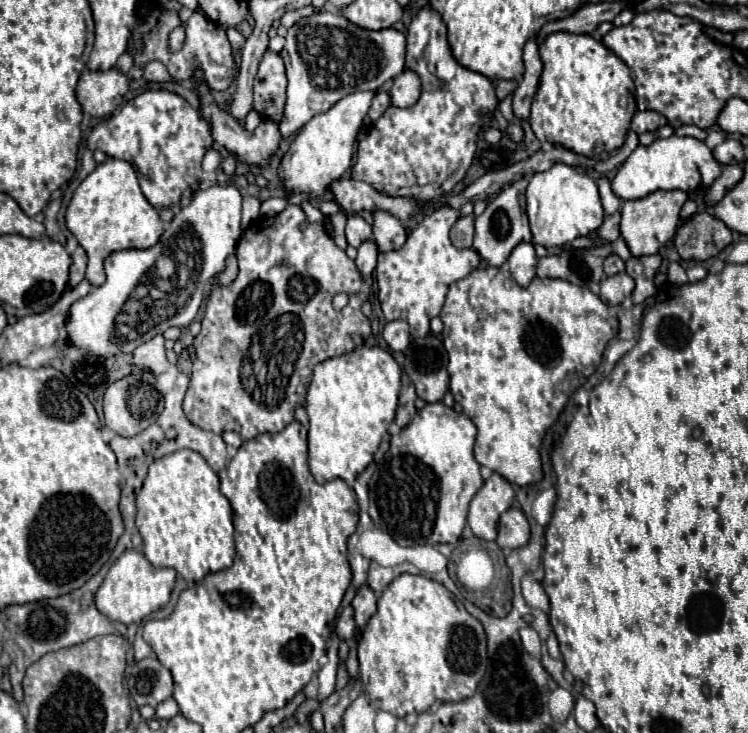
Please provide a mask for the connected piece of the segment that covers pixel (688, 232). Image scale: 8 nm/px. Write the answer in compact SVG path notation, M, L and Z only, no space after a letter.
M698 212L678 228L674 244L682 260L702 262L732 244L732 232L720 218Z

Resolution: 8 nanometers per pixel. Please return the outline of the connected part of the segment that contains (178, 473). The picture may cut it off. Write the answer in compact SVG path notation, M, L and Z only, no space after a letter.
M176 450L154 460L148 468L148 476L140 494L136 496L136 526L144 540L144 556L154 566L174 568L186 582L200 582L210 572L220 572L232 566L234 548L234 526L232 506L220 492L218 474L206 464L206 460L194 450Z

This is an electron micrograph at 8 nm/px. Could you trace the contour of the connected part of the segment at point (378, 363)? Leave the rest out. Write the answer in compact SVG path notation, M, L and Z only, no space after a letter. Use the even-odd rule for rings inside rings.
M360 346L346 356L334 356L314 368L306 394L310 418L310 472L318 484L342 478L348 484L372 462L382 436L394 420L400 394L400 366L378 346Z

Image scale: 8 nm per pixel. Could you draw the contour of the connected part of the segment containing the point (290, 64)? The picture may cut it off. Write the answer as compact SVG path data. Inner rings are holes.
M318 10L316 20L306 20L306 24L298 22L288 28L286 44L280 52L288 78L280 134L288 138L310 118L324 114L348 94L378 90L384 82L392 80L404 70L404 50L404 32L394 28L372 32L358 28L352 22L348 30L348 20L338 12ZM316 26L328 26L328 34L306 34L306 30L312 30Z

